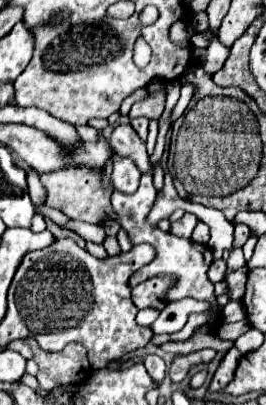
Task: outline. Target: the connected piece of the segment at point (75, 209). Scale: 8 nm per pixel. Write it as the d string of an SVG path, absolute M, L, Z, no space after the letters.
M67 167L53 173L43 173L41 183L47 189L47 205L59 209L69 219L81 219L95 225L99 225L103 219L117 219L111 207L111 193L115 187L111 183L109 187L103 185L103 171L93 171L91 167Z

